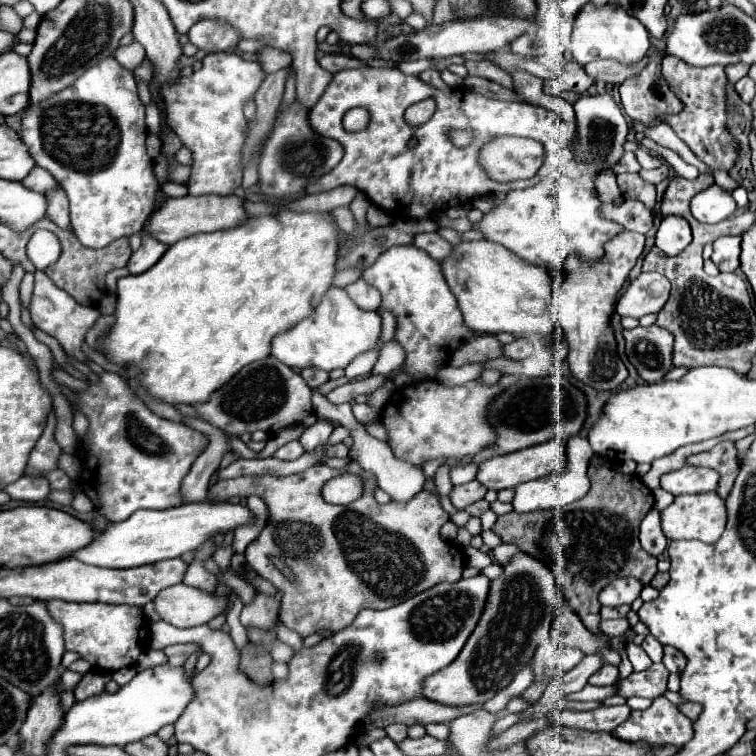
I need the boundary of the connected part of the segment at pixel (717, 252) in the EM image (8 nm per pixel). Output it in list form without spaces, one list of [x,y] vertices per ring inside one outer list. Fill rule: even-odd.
[[[723,236],[713,242],[711,260],[717,264],[721,272],[735,272],[739,268],[739,252],[741,252],[739,236]]]

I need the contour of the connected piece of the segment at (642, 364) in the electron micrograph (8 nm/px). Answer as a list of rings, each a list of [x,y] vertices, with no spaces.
[[[659,326],[623,330],[625,354],[645,382],[659,382],[673,368],[673,334]]]

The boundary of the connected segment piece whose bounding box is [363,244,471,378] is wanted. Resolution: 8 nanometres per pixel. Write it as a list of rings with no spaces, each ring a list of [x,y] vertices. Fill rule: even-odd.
[[[413,244],[391,246],[379,260],[363,270],[367,284],[373,284],[381,296],[381,310],[391,310],[397,316],[397,342],[405,348],[405,372],[419,378],[433,378],[439,362],[449,362],[451,354],[471,338],[471,330],[465,326],[461,310],[453,292],[445,284],[441,264],[427,252],[421,252]]]

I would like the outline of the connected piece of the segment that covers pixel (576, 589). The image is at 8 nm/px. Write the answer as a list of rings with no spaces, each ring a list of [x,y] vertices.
[[[589,468],[591,490],[585,498],[557,510],[545,512],[509,512],[497,518],[493,532],[503,542],[513,542],[521,552],[551,564],[555,584],[565,602],[577,612],[583,624],[599,632],[597,594],[613,576],[637,576],[651,582],[657,574],[657,558],[647,554],[639,544],[639,524],[653,508],[653,492],[645,488],[637,474],[621,474],[613,468]]]

